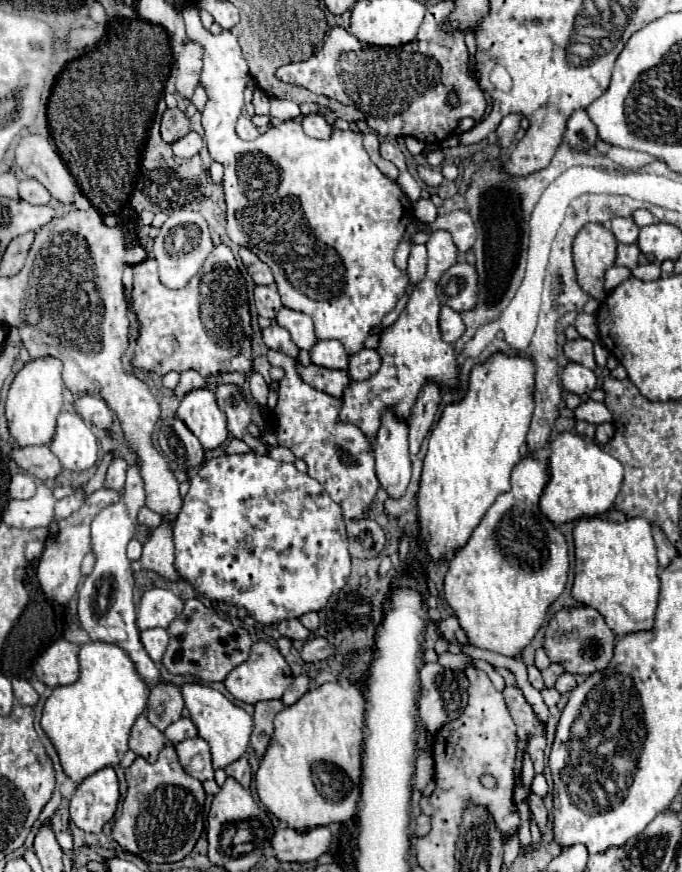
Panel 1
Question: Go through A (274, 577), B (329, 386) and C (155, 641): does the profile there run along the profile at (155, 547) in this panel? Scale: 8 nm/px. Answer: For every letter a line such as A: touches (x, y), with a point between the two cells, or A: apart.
A: touches (173, 551)
B: apart
C: apart

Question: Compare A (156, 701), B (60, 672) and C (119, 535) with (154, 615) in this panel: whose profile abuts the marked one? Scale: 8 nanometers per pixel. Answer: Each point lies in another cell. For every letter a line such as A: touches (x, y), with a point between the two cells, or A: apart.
A: apart
B: apart
C: touches (135, 618)

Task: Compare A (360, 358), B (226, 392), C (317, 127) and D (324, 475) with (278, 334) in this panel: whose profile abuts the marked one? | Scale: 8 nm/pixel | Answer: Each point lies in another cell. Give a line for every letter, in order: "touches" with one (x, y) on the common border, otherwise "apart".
A: apart
B: apart
C: apart
D: touches (283, 353)

